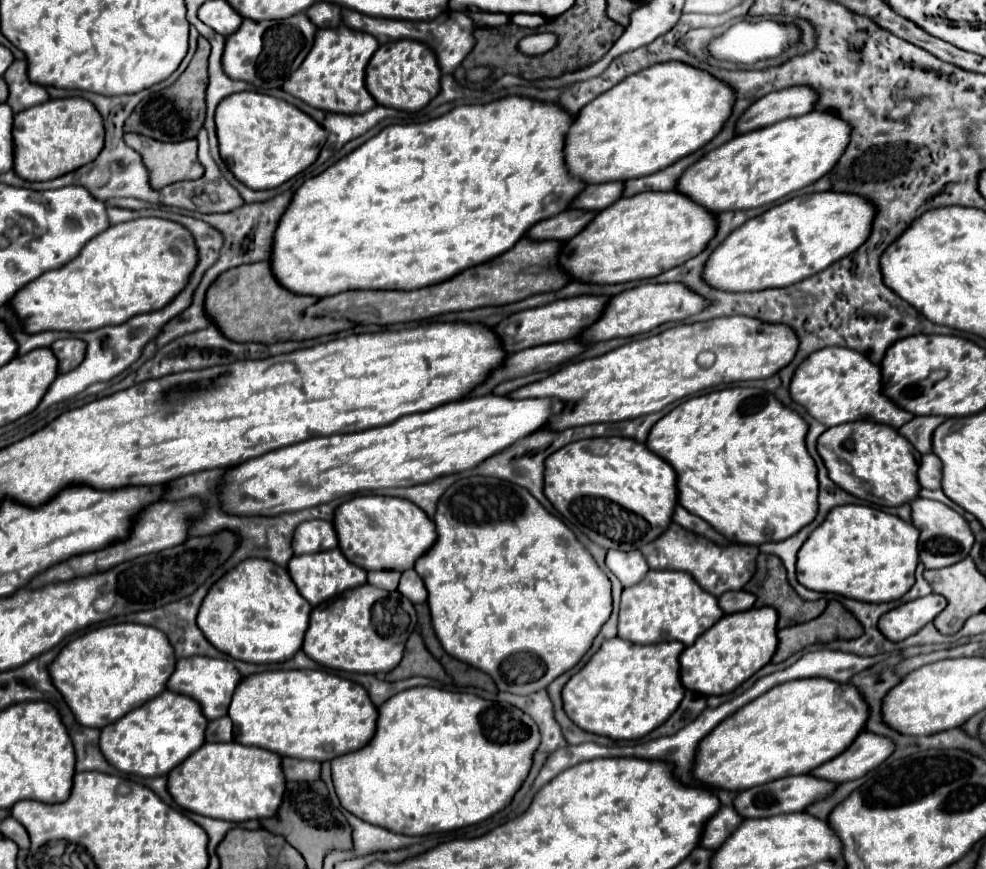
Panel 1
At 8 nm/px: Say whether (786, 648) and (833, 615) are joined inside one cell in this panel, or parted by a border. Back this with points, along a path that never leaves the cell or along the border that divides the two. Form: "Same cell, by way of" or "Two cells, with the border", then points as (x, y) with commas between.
Same cell, by way of (809, 631)

